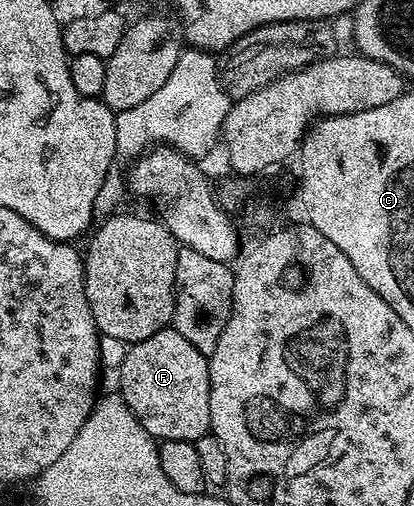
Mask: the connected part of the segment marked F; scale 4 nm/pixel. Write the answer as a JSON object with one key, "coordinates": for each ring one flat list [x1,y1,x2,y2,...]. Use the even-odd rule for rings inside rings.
{"coordinates":[[166,327,150,335,147,339,132,344,128,348,123,362,119,365,118,392,123,394,125,403,133,415,149,431,149,435,160,442,181,439,196,441,207,434,211,427,209,419,209,360,208,354,197,351,185,335,181,335,174,327]]}

